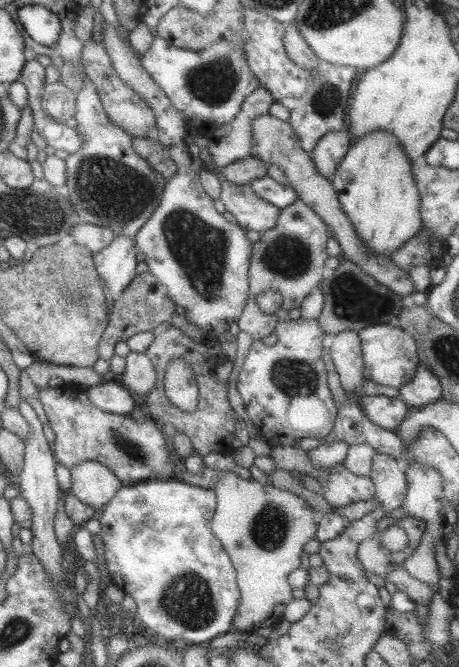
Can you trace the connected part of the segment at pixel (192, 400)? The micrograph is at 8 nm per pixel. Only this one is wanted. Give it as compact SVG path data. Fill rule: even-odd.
M173 358L163 378L163 390L169 402L183 412L191 412L197 405L197 384L195 374L187 360Z

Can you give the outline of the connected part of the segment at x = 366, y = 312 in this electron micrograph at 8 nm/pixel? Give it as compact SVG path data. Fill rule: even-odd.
M341 262L335 270L324 268L319 288L323 293L323 306L317 322L324 334L332 336L344 330L357 333L369 325L385 324L385 320L397 324L395 314L399 305L402 306L397 300L397 293L391 294L387 287L377 283L351 262Z

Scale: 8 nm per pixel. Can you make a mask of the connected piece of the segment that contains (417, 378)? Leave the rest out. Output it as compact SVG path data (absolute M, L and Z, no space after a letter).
M419 364L411 382L398 388L398 396L407 406L429 405L440 398L441 385L439 379L428 368Z

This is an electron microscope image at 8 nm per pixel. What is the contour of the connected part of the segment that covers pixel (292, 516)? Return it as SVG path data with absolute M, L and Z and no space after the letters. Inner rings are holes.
M204 467L201 473L185 473L178 475L185 484L191 484L213 491L216 498L216 507L210 520L211 532L221 543L223 550L228 554L236 574L236 584L240 592L240 599L233 616L232 624L242 632L254 632L257 628L272 628L283 619L285 606L292 599L292 588L287 584L287 576L300 566L299 556L303 552L302 546L315 536L313 508L303 498L270 483L262 484L253 478L237 476L237 474Z

